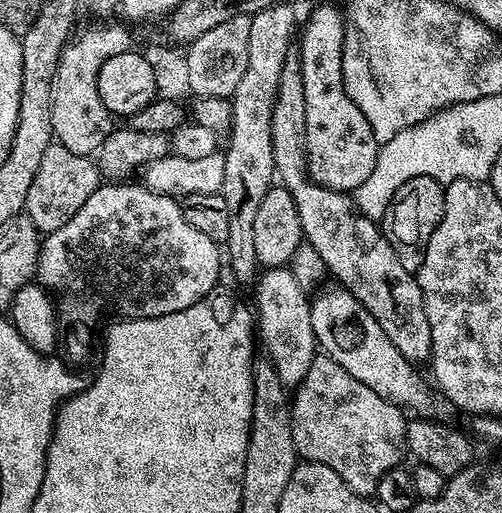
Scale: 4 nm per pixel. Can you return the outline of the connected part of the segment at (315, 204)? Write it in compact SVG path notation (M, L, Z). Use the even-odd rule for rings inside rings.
M289 53L286 57L286 65L282 65L282 77L278 81L278 97L274 101L274 113L272 114L272 144L274 145L274 165L276 166L275 178L279 180L286 190L288 190L294 197L294 205L298 205L298 217L302 221L302 229L304 230L304 239L307 246L316 250L321 264L326 268L329 276L333 275L337 279L339 286L343 290L349 291L359 303L367 309L374 317L374 321L378 321L378 325L382 325L382 333L386 333L386 337L390 337L390 341L394 341L394 349L398 349L398 353L402 353L402 357L406 357L412 362L413 365L421 365L420 363L427 364L432 358L432 342L430 341L430 321L426 317L426 305L422 297L422 289L418 285L415 274L406 270L402 266L402 261L398 261L398 253L394 253L392 248L392 241L388 238L387 234L380 231L373 220L366 218L366 216L357 213L354 210L354 203L345 192L331 191L325 187L320 187L318 184L313 183L308 177L308 153L304 150L306 145L306 89L303 85L302 69L300 68L299 54Z

